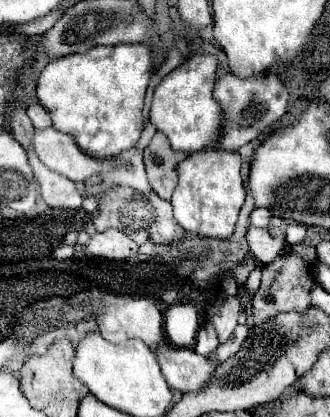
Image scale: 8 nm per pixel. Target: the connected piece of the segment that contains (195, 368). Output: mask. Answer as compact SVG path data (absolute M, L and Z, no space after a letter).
M164 342L156 348L158 364L172 390L196 392L212 376L216 364L204 356L196 356L190 348L176 348Z

